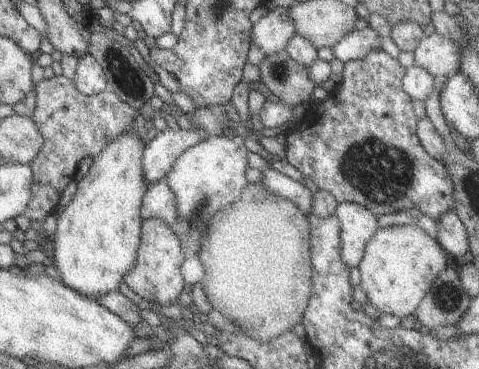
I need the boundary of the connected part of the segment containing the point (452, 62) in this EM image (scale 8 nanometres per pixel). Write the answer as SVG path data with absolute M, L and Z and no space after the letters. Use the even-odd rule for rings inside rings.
M432 31L418 41L412 54L414 66L424 69L433 77L452 74L458 70L461 61L459 44Z

